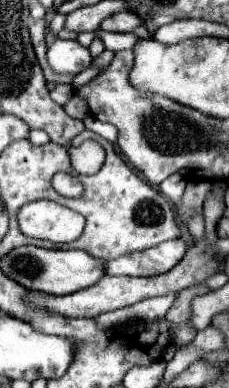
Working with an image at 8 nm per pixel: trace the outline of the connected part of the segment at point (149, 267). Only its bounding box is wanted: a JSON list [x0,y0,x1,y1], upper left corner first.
[104,240,186,276]

